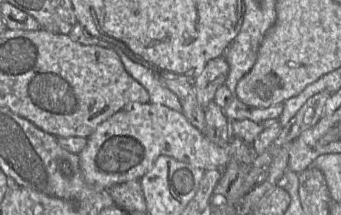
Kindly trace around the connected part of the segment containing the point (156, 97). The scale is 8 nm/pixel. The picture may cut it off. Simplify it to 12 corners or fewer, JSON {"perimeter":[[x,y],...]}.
{"perimeter":[[119,47],[117,52],[128,74],[148,91],[150,102],[182,112],[178,97],[153,71],[131,60]]}

